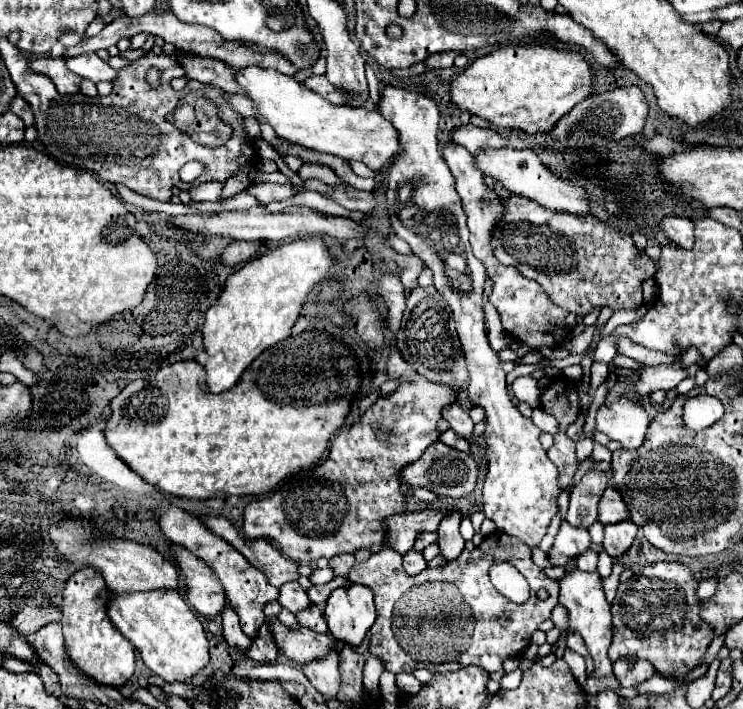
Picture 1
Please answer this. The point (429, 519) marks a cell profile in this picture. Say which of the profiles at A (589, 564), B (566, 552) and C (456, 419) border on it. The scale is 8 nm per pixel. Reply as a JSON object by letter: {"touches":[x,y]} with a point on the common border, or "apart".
{"A":"apart","B":"apart","C":"apart"}

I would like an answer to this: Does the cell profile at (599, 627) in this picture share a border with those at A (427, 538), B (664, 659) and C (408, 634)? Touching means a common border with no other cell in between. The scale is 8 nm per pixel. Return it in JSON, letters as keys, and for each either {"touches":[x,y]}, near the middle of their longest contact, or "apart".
{"A":"apart","B":{"touches":[612,632]},"C":{"touches":[558,592]}}

